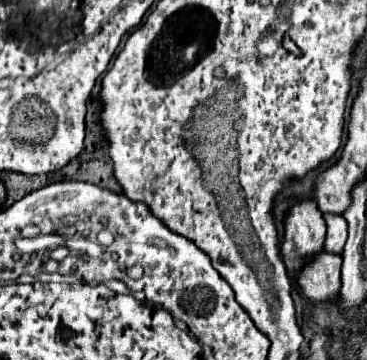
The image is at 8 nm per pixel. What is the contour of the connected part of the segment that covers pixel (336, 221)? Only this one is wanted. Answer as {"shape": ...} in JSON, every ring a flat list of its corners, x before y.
{"shape":[[325,213,327,223,327,237,325,237,325,249,335,251,337,255,343,251,343,243,347,239,347,221,343,215,329,215]]}

